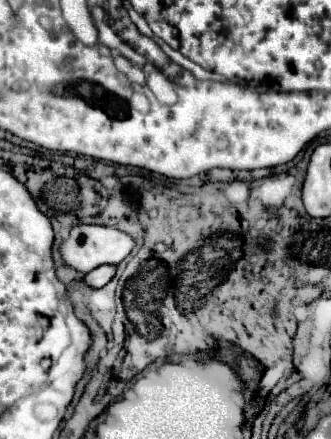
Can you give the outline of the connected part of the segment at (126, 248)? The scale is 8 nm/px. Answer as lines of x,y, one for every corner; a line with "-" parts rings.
78,224
70,230
70,236
60,244
60,254
62,254
62,260
68,268
72,268
80,274
88,274
90,270
104,266
104,264
118,266
132,252
132,248
134,248
134,240
116,228

